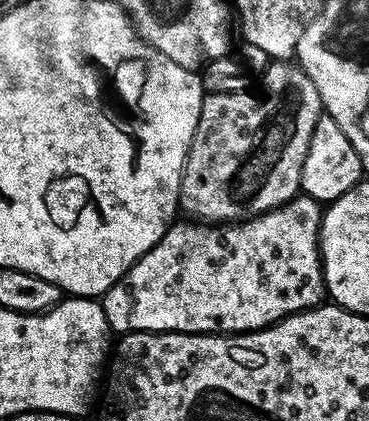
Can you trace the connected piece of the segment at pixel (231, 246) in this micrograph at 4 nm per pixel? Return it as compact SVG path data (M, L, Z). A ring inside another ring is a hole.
M298 194L283 206L236 224L174 222L151 250L128 268L119 282L105 291L101 300L107 322L114 333L126 332L254 332L296 312L322 303L326 295L321 274L321 251L317 233L321 229L322 205Z

